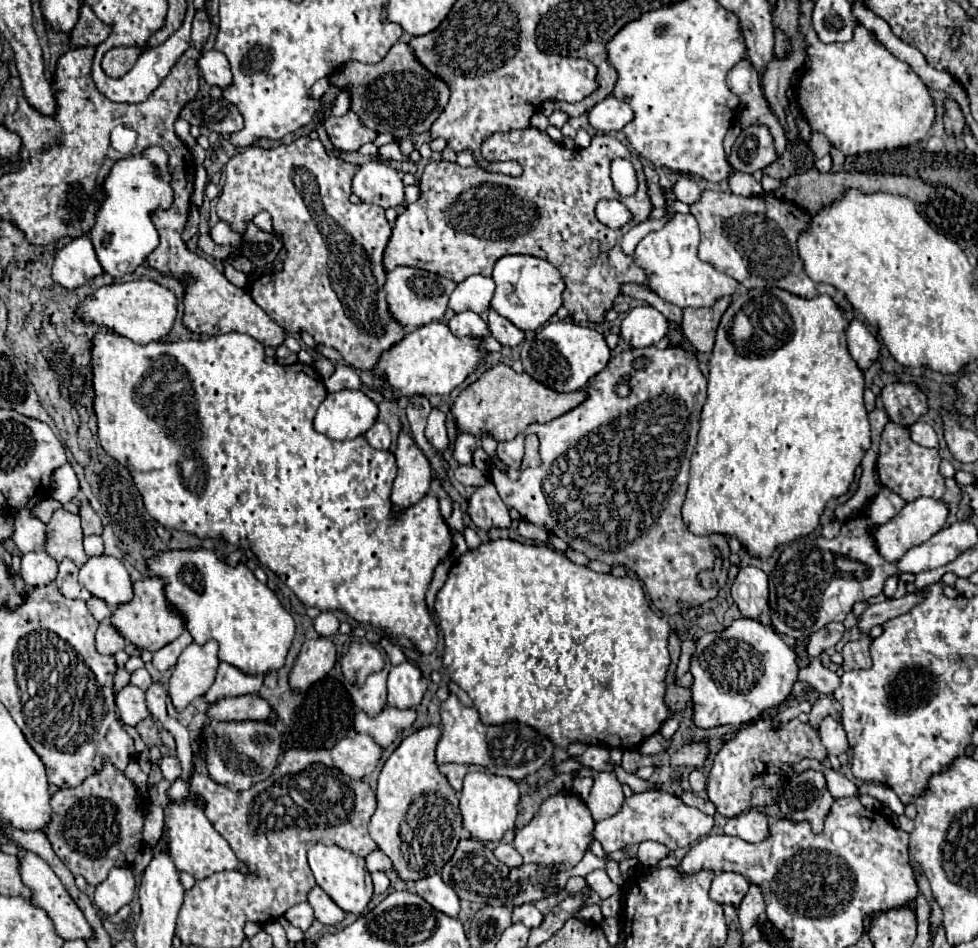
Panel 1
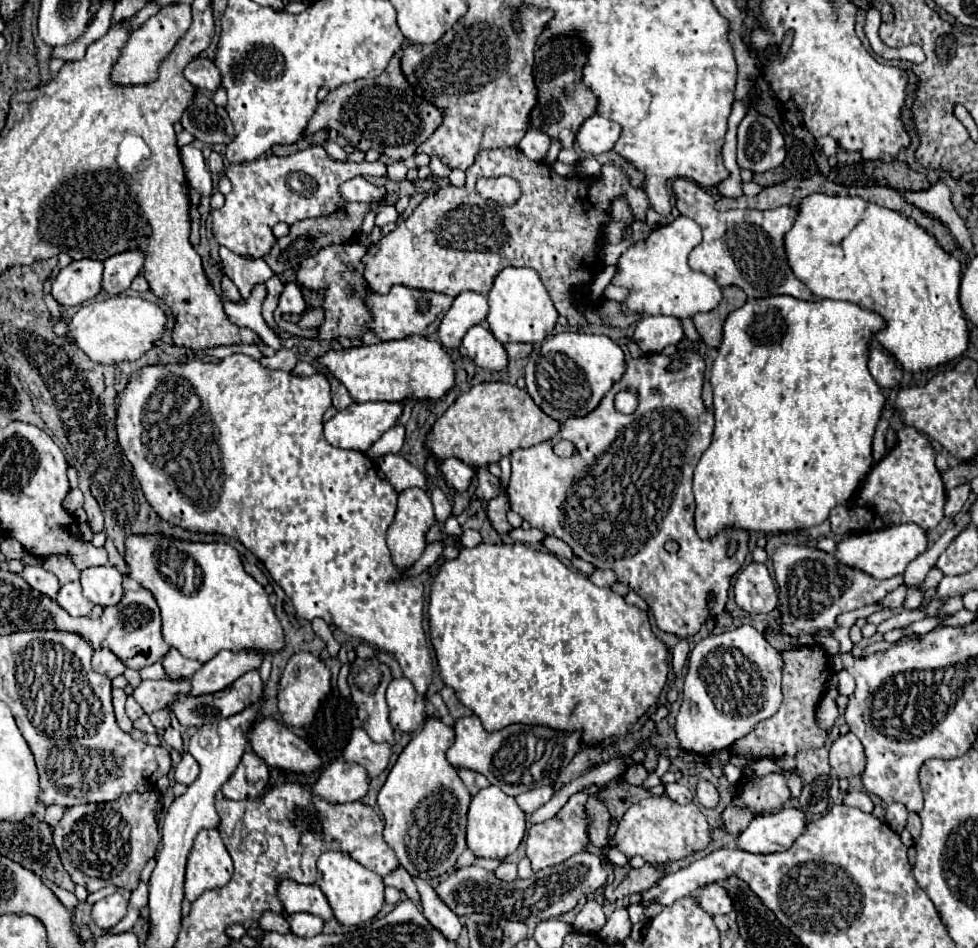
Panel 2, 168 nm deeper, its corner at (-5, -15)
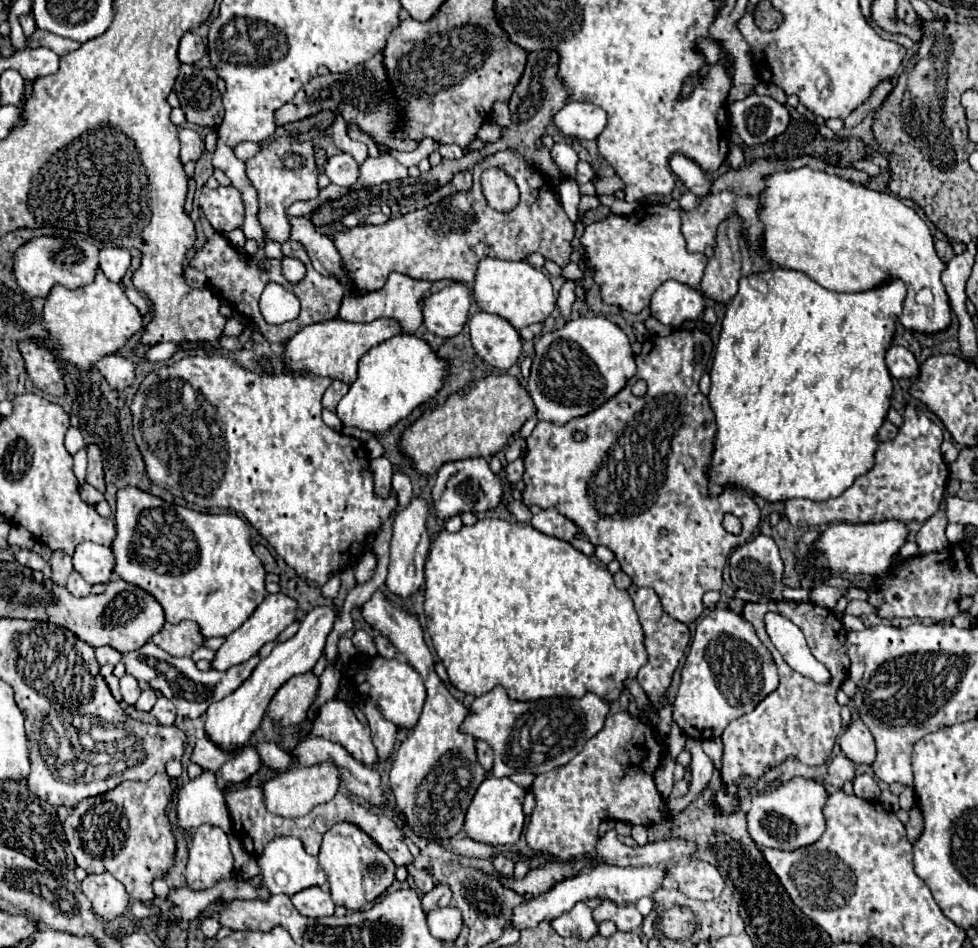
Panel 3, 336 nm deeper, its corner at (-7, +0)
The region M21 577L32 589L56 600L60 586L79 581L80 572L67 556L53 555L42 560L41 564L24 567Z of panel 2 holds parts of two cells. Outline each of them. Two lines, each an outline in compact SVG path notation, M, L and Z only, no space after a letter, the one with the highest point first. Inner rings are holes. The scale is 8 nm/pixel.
M53 555L41 562L46 571L51 572L59 580L60 586L72 581L79 581L80 572L71 559L65 555Z
M42 564L27 565L24 567L21 577L27 581L27 584L40 591L42 595L56 600L60 590L59 580L51 572L46 571Z

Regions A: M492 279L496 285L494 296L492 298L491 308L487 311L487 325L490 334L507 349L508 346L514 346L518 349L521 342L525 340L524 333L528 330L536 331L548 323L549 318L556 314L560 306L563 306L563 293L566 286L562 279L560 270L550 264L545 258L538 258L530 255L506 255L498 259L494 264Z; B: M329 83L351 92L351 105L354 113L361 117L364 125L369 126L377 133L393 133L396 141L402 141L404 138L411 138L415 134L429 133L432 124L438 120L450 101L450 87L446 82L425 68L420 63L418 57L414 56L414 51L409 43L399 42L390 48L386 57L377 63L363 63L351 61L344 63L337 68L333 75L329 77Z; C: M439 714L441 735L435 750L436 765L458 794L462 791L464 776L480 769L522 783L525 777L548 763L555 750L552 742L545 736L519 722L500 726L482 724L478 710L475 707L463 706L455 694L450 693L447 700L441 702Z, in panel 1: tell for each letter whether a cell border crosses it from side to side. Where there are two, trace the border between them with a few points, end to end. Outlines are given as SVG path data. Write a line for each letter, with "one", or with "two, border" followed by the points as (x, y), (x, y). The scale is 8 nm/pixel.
A: two, border (491, 308), (493, 307), (501, 315), (507, 317), (524, 332)
B: one
C: two, border (439, 767), (444, 763), (453, 762), (476, 764), (480, 768)

